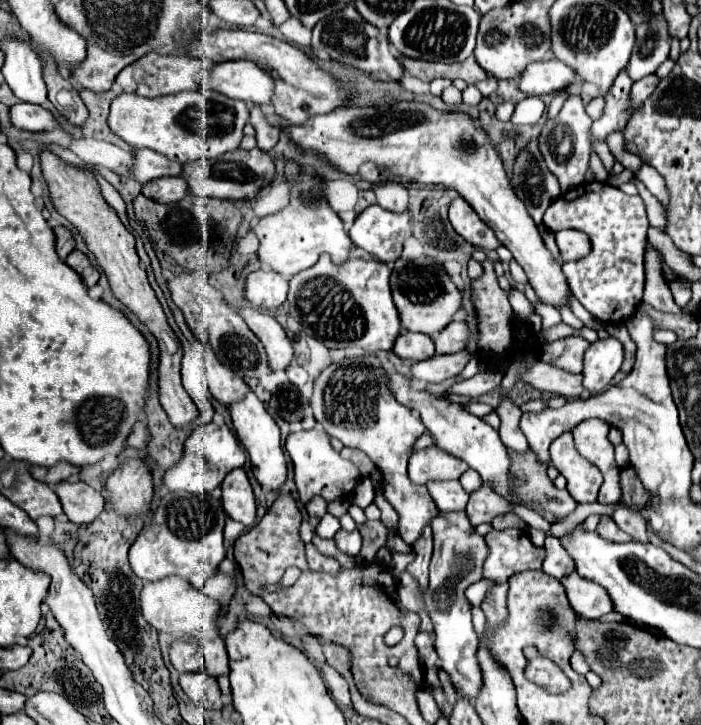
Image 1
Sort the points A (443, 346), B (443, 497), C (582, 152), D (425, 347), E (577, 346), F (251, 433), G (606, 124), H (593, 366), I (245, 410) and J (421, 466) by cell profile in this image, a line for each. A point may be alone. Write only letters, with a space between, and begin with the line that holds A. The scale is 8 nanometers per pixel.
A
B
C
D
E
F I
G
H
J

